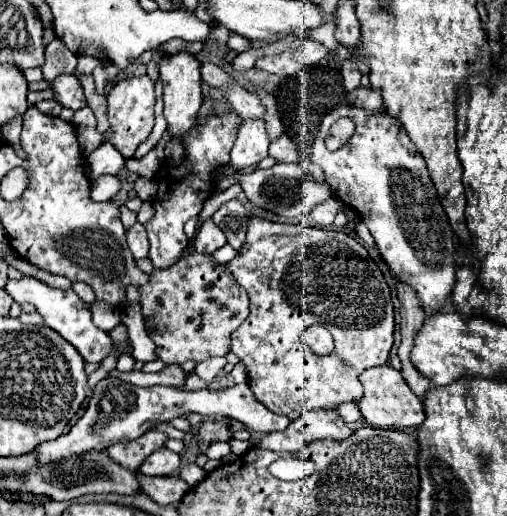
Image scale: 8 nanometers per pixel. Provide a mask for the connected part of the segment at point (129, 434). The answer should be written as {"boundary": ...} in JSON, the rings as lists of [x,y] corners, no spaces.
{"boundary":[[[104,378],[94,388],[94,394],[90,398],[90,404],[84,412],[84,416],[72,426],[72,430],[54,442],[42,444],[36,448],[40,454],[40,462],[48,460],[60,460],[72,452],[88,452],[88,450],[106,450],[108,446],[116,442],[130,442],[140,438],[144,432],[154,428],[160,422],[170,422],[178,416],[186,414],[202,414],[202,416],[228,416],[238,422],[242,422],[248,430],[256,430],[262,434],[274,432],[274,430],[286,430],[290,424],[288,416],[274,414],[268,410],[260,400],[256,400],[250,386],[234,384],[224,390],[176,390],[168,386],[150,386],[150,388],[138,388],[134,384],[122,382],[120,378]]]}

